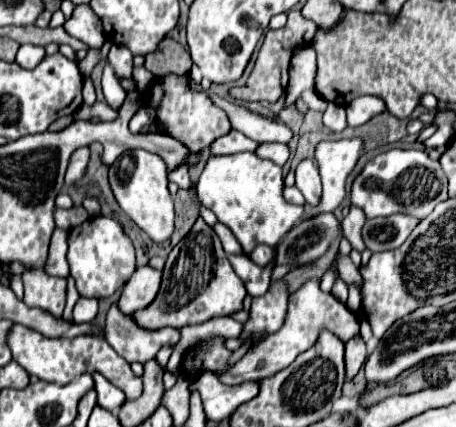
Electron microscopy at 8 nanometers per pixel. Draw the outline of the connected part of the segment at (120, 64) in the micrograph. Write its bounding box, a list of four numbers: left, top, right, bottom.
[108,46,134,80]

